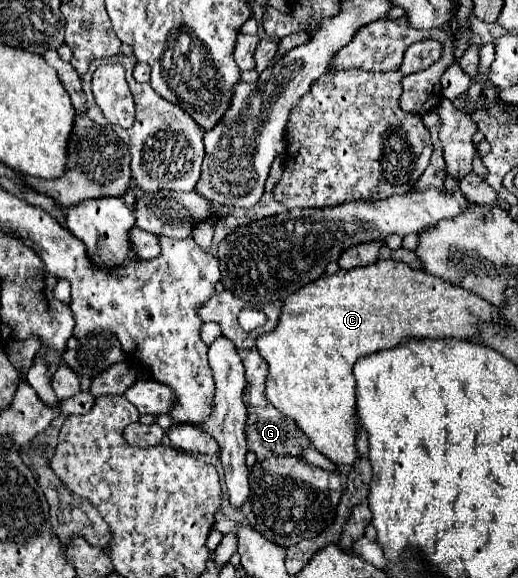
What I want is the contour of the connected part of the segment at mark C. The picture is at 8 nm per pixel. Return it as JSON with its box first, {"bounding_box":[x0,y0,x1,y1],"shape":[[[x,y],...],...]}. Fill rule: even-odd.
{"bounding_box":[257,260,501,464],"shape":[[[377,260],[367,266],[351,270],[337,270],[333,276],[323,276],[307,286],[299,288],[297,294],[287,296],[281,306],[279,324],[275,330],[257,338],[257,350],[269,364],[269,376],[265,394],[267,400],[297,422],[299,430],[309,438],[311,446],[327,456],[335,464],[353,464],[357,458],[355,432],[359,420],[355,416],[355,378],[353,364],[367,354],[383,348],[393,348],[407,338],[479,338],[477,322],[489,322],[501,318],[495,308],[473,292],[453,286],[437,276],[423,270],[413,270],[405,262]]]}

